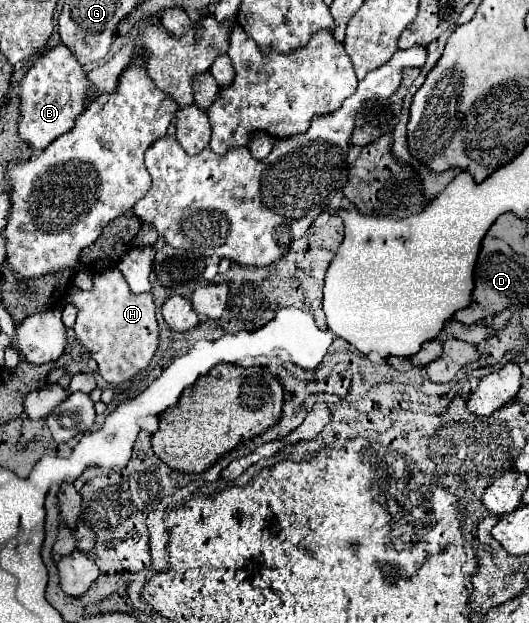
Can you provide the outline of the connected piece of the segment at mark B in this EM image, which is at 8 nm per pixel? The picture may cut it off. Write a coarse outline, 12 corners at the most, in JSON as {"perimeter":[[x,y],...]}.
{"perimeter":[[65,44],[21,80],[19,136],[45,150],[95,98]]}

